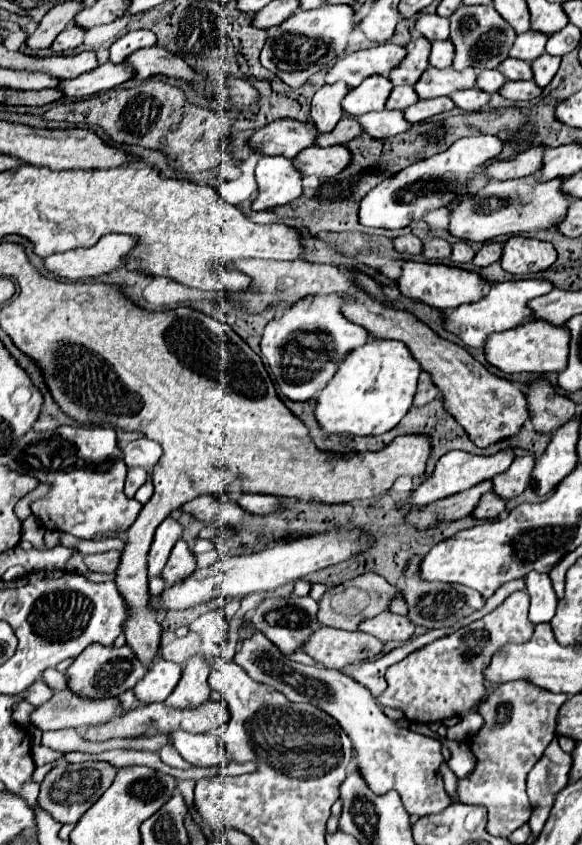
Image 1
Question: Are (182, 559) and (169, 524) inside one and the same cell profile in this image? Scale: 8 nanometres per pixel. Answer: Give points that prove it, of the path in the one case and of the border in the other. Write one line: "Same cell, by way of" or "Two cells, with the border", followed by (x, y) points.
Two cells, with the border (161, 576), (161, 570), (164, 569), (165, 562), (168, 562), (168, 557), (169, 554), (172, 552), (173, 546), (181, 538)

